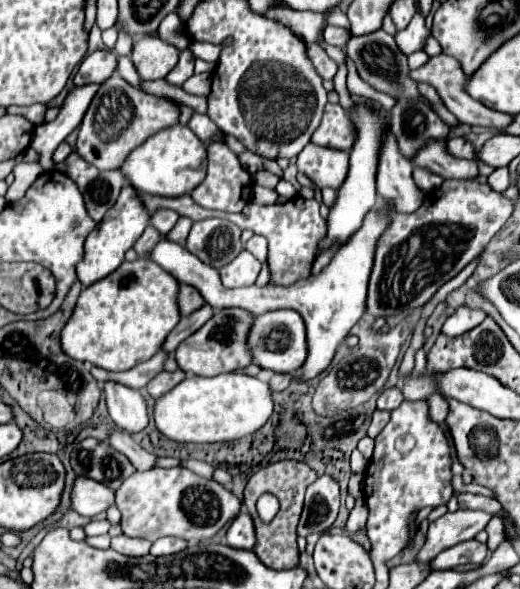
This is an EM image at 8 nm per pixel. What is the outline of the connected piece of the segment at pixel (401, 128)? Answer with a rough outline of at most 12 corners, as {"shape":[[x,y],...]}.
{"shape":[[384,30],[354,36],[346,52],[390,110],[400,152],[450,128],[424,102],[406,54]]}

